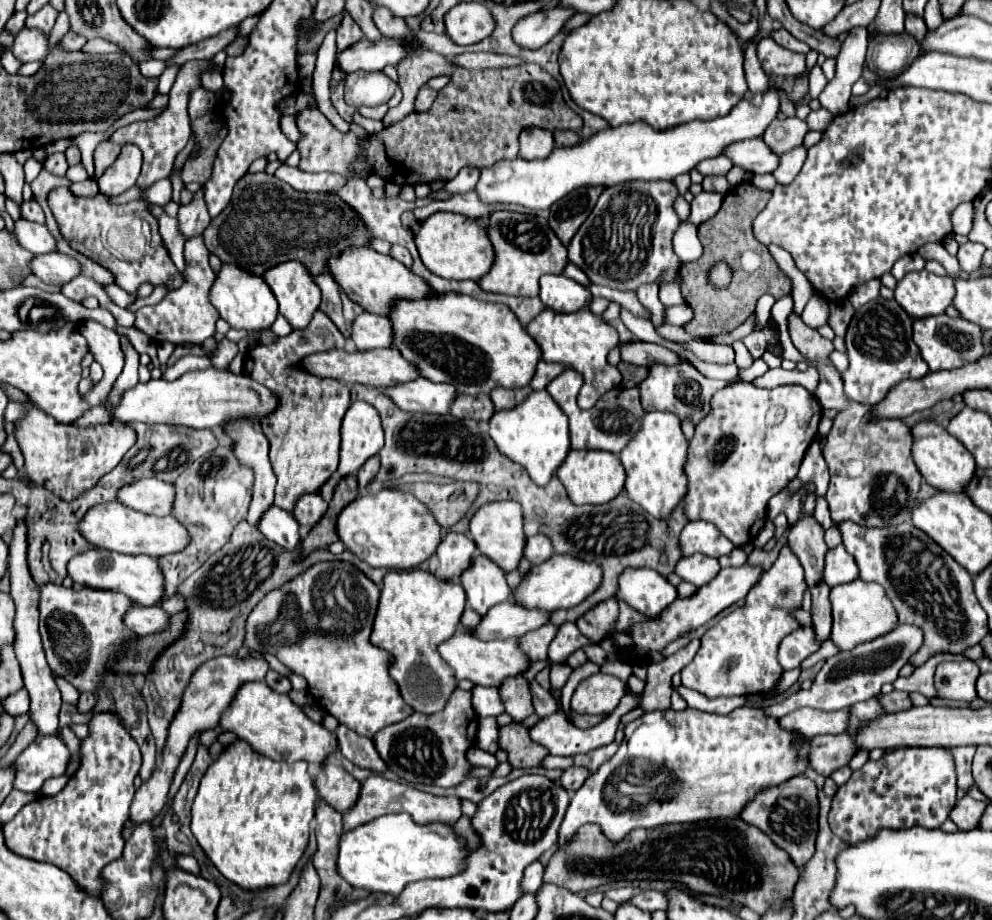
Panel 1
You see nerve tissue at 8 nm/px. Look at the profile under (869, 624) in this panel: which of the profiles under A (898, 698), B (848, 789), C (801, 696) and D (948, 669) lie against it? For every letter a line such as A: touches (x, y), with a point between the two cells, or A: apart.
A: apart
B: apart
C: touches (869, 640)
D: apart

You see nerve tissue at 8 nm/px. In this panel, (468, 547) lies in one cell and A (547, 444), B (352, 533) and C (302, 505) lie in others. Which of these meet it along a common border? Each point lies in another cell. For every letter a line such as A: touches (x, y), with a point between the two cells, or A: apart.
A: apart
B: touches (440, 541)
C: apart

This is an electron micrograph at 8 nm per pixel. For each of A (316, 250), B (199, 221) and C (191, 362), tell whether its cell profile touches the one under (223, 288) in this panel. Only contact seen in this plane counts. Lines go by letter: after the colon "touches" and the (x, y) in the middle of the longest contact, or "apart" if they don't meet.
A: touches (243, 268)
B: apart
C: apart

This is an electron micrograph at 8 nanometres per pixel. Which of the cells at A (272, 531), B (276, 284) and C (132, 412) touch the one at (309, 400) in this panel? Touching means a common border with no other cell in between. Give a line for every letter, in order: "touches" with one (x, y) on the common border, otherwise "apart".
A: touches (281, 508)
B: touches (291, 325)
C: touches (265, 387)

